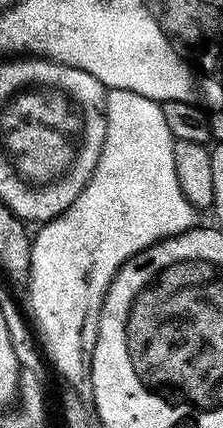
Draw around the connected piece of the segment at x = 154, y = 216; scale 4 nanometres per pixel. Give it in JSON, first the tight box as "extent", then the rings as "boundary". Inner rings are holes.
{"extent":[28,88,199,397],"boundary":[[[109,88],[106,92],[106,140],[100,153],[100,161],[96,161],[94,172],[88,181],[88,185],[84,185],[80,195],[72,201],[70,207],[63,215],[57,215],[50,222],[41,224],[37,228],[38,235],[36,231],[36,234],[33,236],[30,245],[30,277],[28,280],[28,286],[30,286],[30,307],[34,310],[35,320],[33,319],[33,322],[36,324],[37,334],[44,344],[45,354],[48,356],[53,370],[55,372],[58,370],[62,374],[61,382],[63,384],[72,386],[82,396],[90,397],[94,393],[92,381],[90,380],[90,355],[94,352],[94,346],[96,345],[98,318],[102,312],[102,302],[106,296],[107,289],[110,288],[110,282],[116,277],[116,273],[132,256],[139,255],[141,251],[148,249],[151,245],[158,243],[162,239],[167,239],[173,235],[179,235],[190,230],[191,227],[199,222],[199,212],[190,204],[188,197],[184,197],[184,193],[180,189],[180,181],[176,181],[175,142],[172,133],[168,129],[168,124],[164,122],[164,109],[159,100],[149,99],[140,93],[132,93],[128,89]]]}

